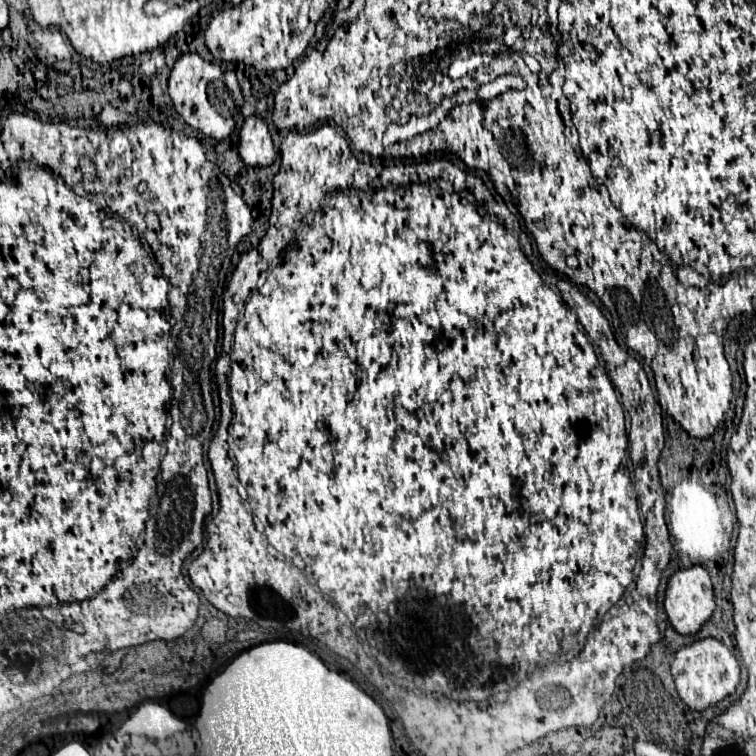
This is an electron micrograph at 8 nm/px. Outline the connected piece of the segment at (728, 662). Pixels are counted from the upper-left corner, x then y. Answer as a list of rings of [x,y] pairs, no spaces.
[[[706,638],[690,646],[684,646],[682,650],[676,652],[676,658],[672,662],[672,676],[682,702],[692,710],[702,712],[710,706],[716,706],[718,702],[722,702],[724,698],[736,692],[740,684],[740,666],[734,654],[722,642],[714,638]]]

